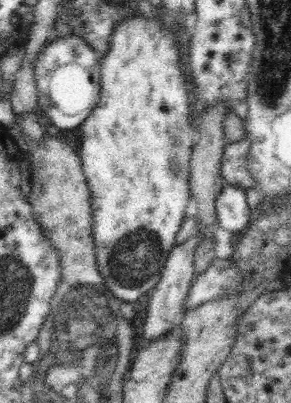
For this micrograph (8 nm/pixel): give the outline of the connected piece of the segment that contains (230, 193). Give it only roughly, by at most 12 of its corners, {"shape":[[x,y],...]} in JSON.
{"shape":[[224,181],[217,222],[236,234],[253,218],[246,191]]}

